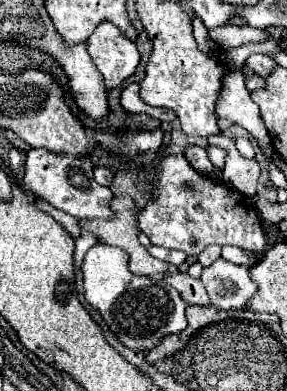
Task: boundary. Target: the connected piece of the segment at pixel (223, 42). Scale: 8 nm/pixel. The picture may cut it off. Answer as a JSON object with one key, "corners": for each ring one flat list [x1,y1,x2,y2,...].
{"corners":[[224,25,224,29,210,29,208,31,210,39,222,47,222,49,228,49,228,47,240,47,240,45,246,45,250,41,254,43,264,43,270,39,270,35,264,31,264,29,252,29,252,27,238,27,238,25]]}

